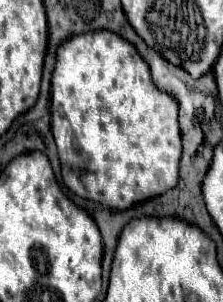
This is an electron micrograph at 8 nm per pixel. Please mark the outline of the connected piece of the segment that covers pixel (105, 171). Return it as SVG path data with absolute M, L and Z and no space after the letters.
M91 31L73 35L59 45L51 77L51 131L61 159L63 181L79 197L123 211L133 203L173 189L181 159L177 111L177 101L155 87L147 63L119 33Z

